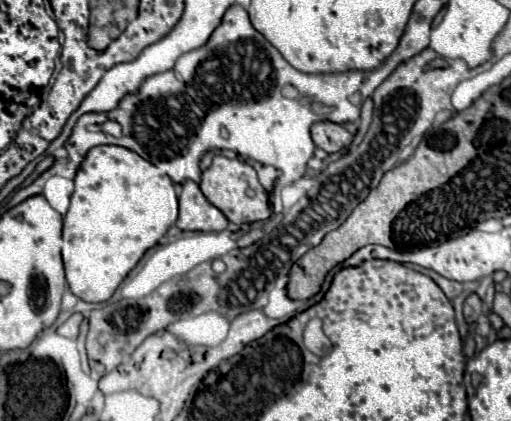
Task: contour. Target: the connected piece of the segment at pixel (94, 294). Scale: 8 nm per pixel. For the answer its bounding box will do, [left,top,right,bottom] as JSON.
[64,145,178,303]

